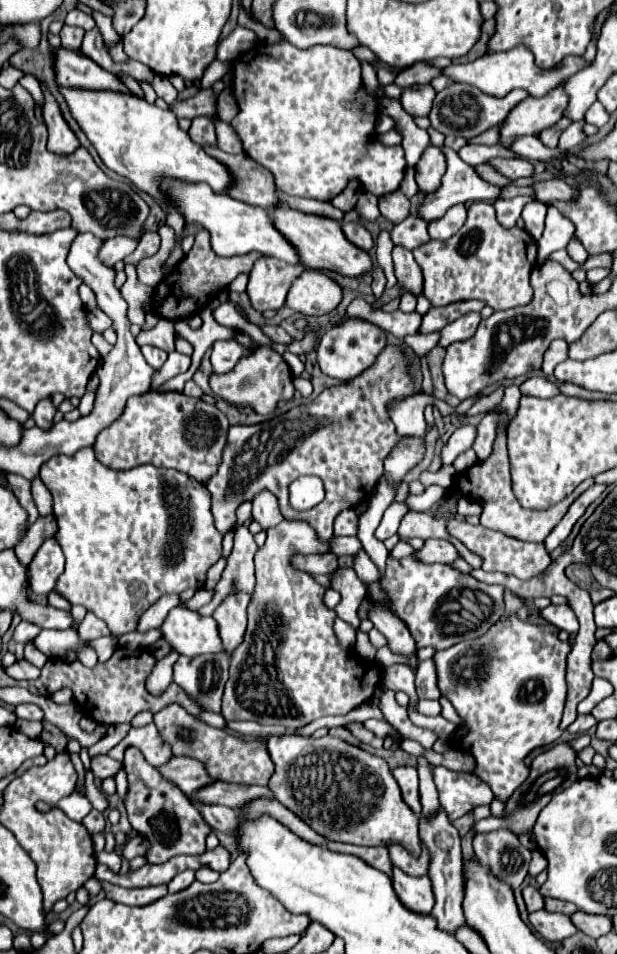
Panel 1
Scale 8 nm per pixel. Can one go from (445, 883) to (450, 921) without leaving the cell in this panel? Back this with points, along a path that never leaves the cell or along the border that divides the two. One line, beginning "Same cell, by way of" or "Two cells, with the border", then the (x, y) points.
Same cell, by way of (455, 902)

